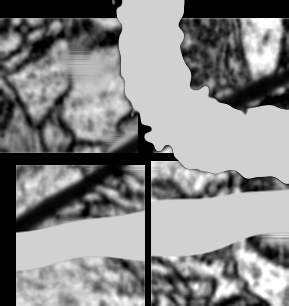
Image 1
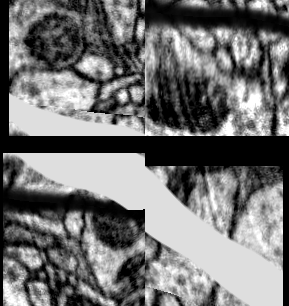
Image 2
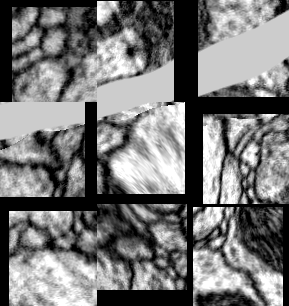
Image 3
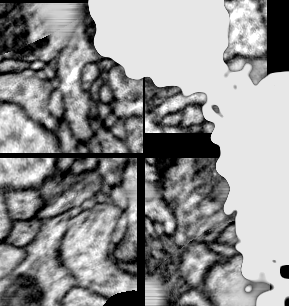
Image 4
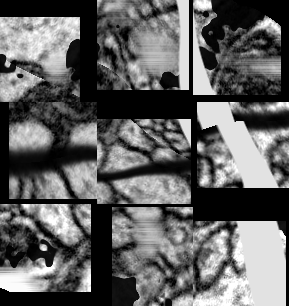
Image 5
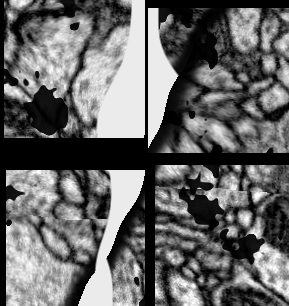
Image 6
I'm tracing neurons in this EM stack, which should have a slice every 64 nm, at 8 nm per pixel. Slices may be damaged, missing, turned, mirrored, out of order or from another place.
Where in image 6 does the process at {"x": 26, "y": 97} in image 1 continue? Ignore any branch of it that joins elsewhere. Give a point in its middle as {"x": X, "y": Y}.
{"x": 49, "y": 74}

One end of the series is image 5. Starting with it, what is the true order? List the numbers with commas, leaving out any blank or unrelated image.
5, 3, 4, 1, 6, 2

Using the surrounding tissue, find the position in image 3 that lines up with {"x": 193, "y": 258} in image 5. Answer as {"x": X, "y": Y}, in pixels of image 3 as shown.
{"x": 102, "y": 223}

